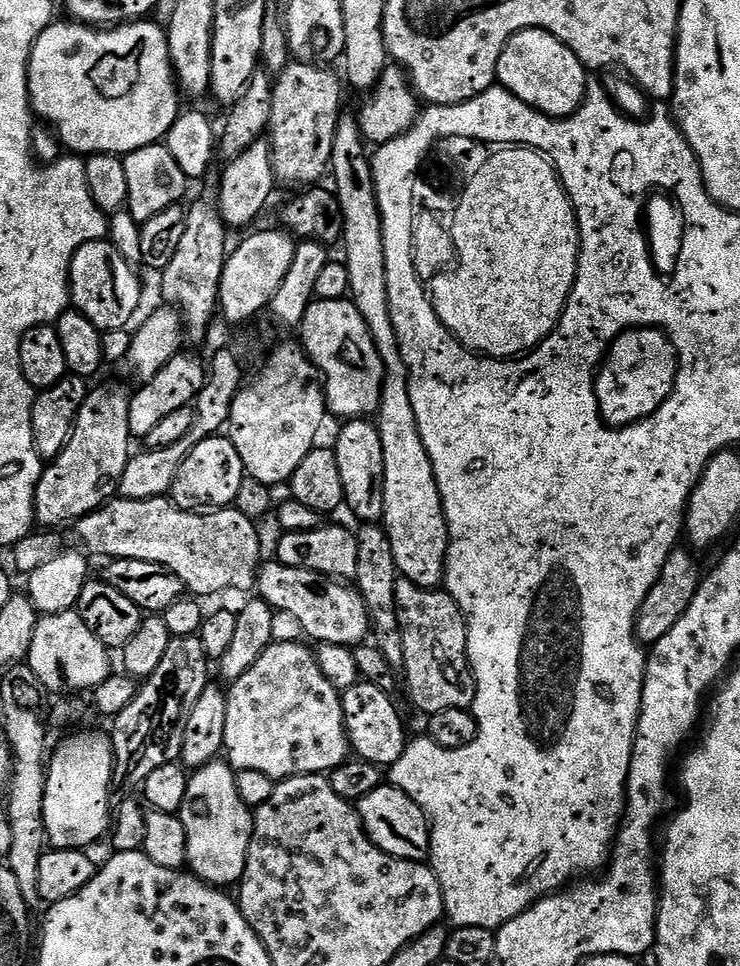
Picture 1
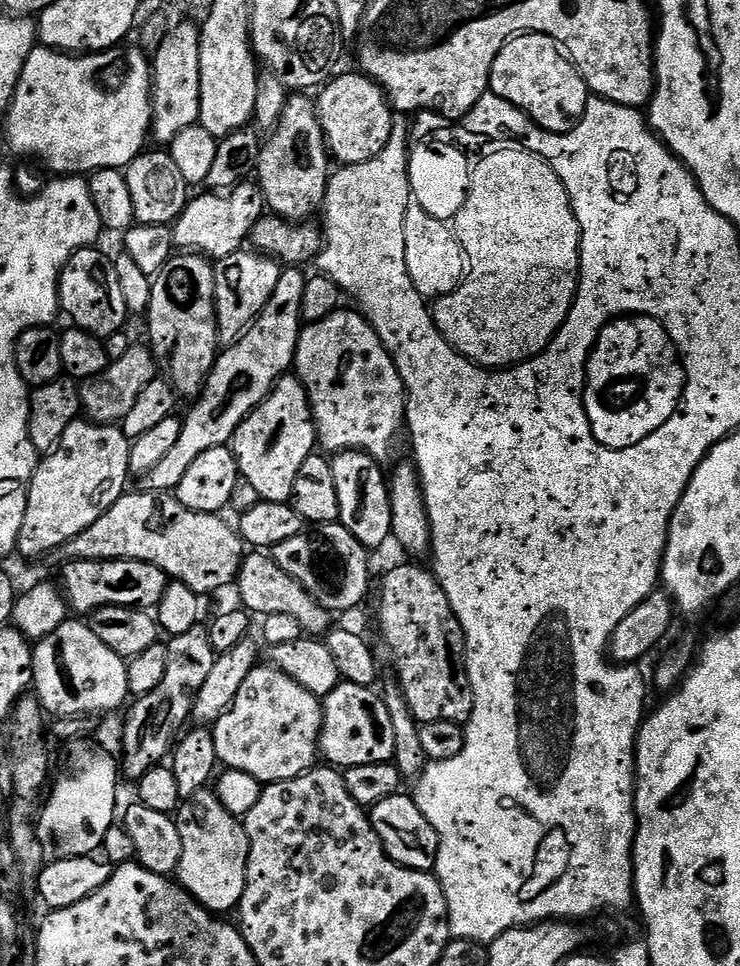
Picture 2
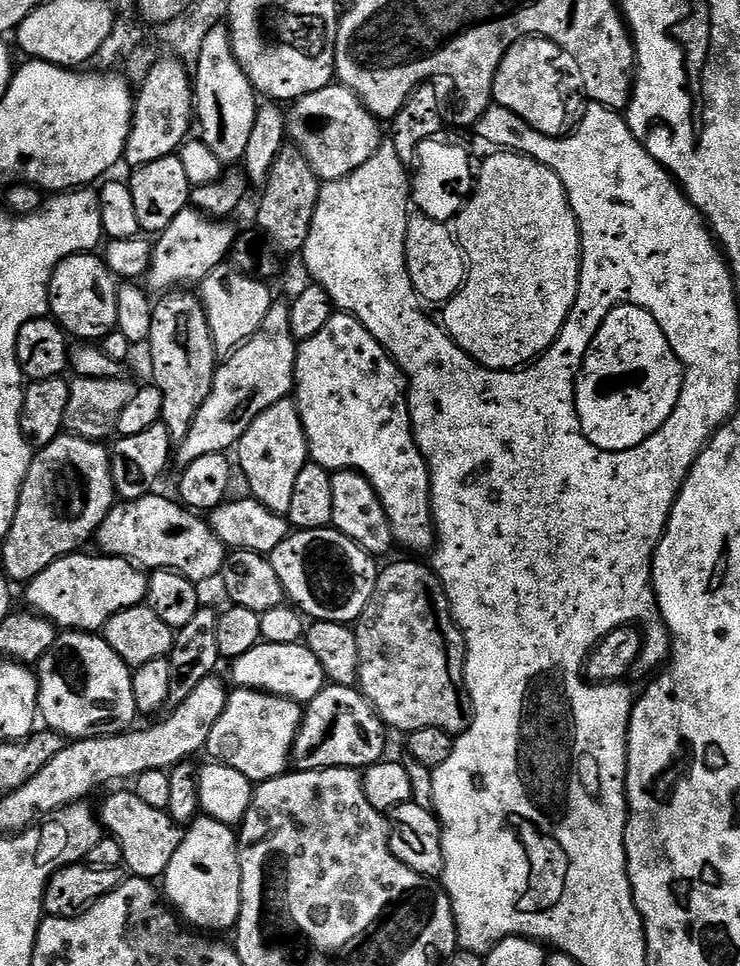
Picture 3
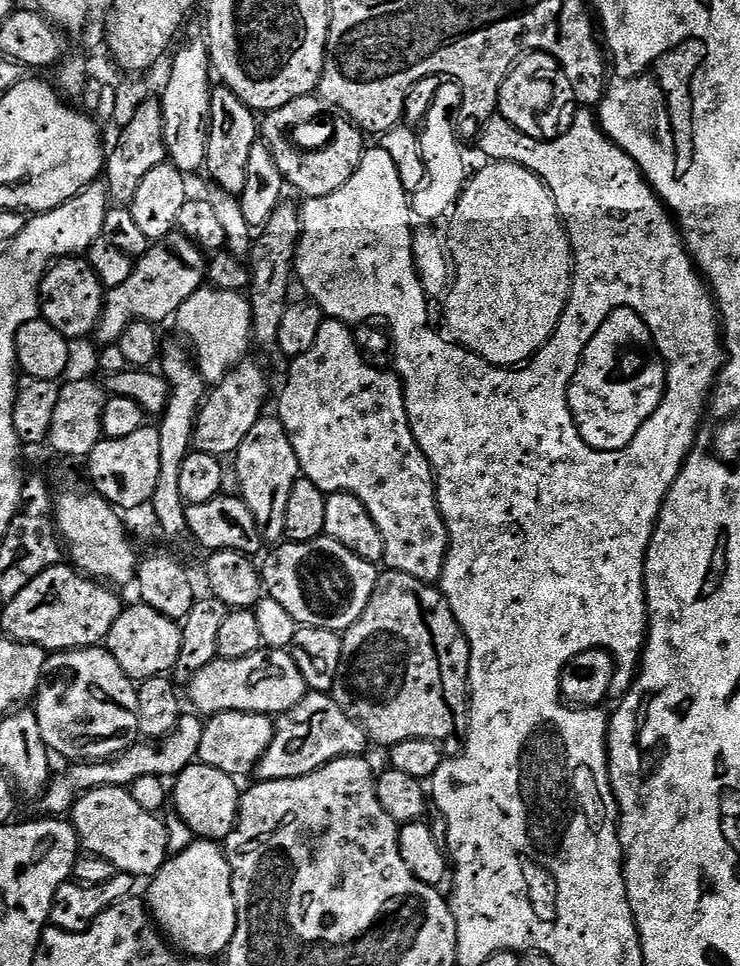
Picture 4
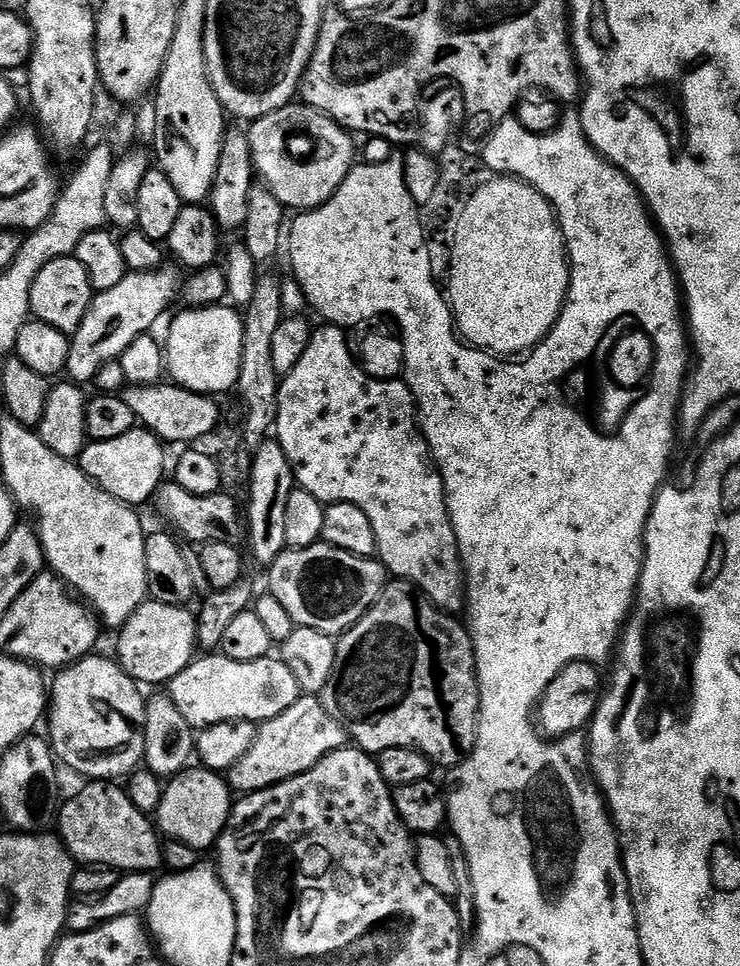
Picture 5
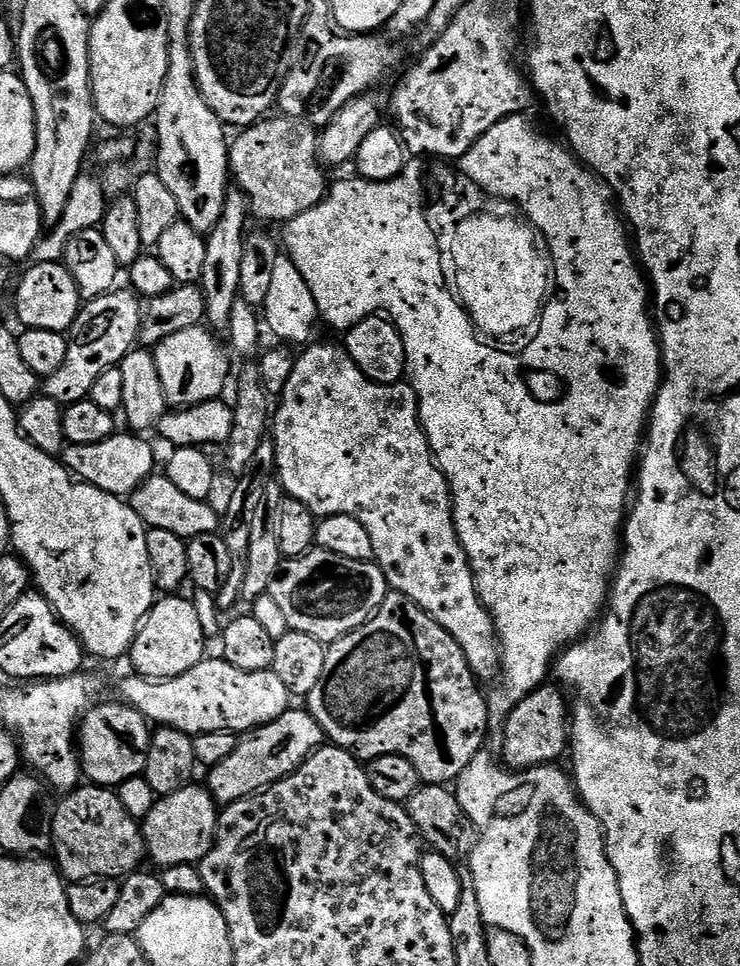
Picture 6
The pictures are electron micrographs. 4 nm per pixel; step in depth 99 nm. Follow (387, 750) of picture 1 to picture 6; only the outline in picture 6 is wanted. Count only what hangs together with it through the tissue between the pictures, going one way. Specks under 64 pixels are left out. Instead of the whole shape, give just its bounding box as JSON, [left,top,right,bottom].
[206,707,325,806]

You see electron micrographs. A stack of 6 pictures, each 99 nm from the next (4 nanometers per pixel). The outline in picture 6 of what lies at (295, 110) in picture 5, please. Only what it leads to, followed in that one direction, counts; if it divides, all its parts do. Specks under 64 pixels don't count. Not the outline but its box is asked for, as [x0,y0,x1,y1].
[228,114,330,222]

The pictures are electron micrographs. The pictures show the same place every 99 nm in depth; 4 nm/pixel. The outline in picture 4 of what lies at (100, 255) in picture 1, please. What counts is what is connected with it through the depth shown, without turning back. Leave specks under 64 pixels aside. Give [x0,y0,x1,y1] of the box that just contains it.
[40,258,106,342]

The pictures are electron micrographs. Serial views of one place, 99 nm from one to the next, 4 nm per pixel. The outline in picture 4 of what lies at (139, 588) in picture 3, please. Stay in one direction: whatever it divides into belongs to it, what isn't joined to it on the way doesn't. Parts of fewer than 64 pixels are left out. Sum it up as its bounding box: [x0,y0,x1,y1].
[3,562,122,654]

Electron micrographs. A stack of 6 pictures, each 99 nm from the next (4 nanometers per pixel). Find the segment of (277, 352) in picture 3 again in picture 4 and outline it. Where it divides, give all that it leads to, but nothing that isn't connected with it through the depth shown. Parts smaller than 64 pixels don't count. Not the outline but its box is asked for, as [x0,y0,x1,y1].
[195,362,268,458]

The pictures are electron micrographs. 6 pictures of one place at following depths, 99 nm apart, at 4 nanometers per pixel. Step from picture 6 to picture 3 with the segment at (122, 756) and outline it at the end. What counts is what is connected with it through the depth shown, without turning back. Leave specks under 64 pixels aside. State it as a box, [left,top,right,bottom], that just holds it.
[38,630,138,741]

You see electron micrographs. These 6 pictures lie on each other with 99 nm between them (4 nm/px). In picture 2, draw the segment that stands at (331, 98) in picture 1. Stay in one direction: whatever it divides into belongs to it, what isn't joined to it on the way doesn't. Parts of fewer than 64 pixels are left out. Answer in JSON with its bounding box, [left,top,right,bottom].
[254,94,330,221]

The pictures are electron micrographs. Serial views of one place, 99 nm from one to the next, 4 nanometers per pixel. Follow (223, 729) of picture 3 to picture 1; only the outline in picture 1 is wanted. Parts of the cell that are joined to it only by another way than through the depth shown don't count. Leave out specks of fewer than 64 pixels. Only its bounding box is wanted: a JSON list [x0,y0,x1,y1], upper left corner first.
[223,643,350,782]

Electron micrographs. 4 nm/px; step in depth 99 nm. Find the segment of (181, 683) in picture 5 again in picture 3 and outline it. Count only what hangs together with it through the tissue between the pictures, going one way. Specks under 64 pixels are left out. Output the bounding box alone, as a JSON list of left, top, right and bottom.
[230,642,326,706]

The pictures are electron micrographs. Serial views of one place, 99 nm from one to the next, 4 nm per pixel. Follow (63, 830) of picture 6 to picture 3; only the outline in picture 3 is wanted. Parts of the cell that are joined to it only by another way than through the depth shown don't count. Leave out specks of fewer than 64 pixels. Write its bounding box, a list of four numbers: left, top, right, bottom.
[98,790,182,881]

